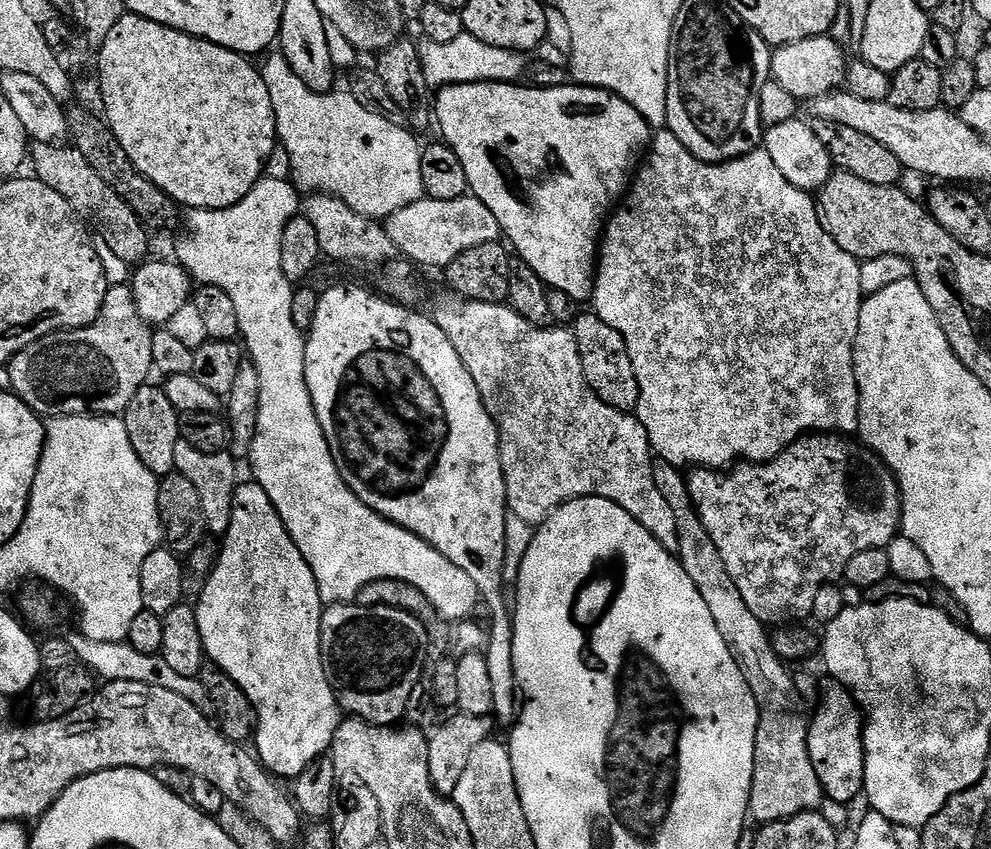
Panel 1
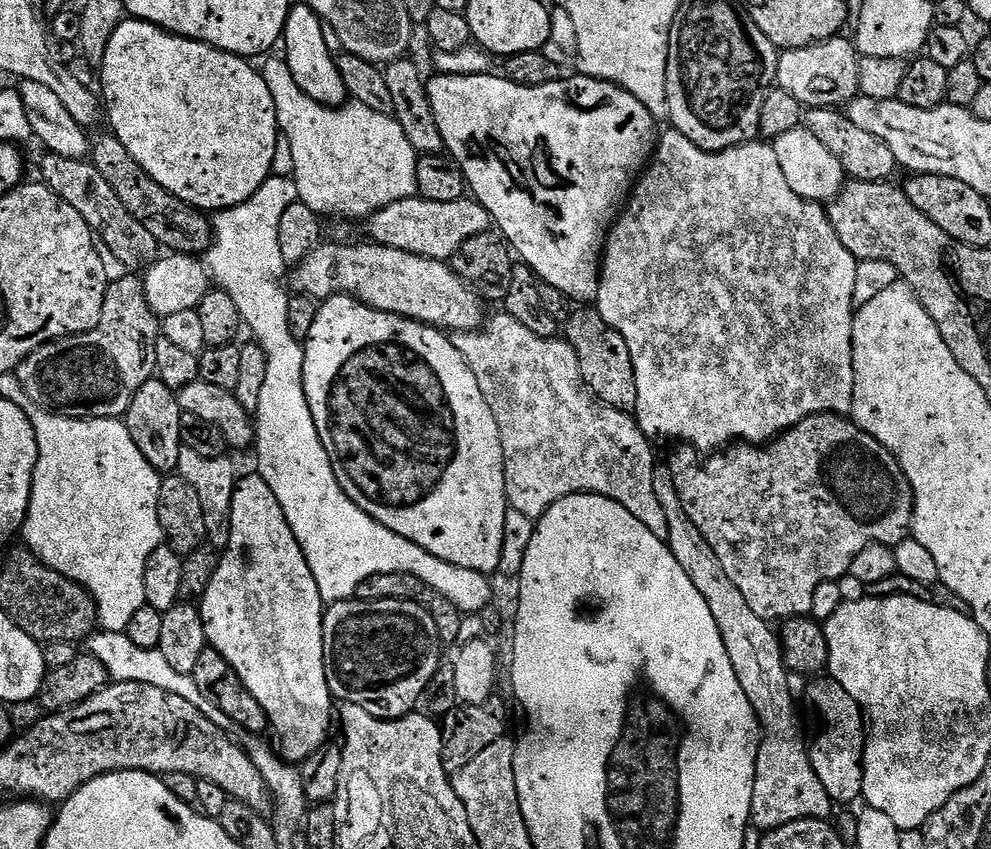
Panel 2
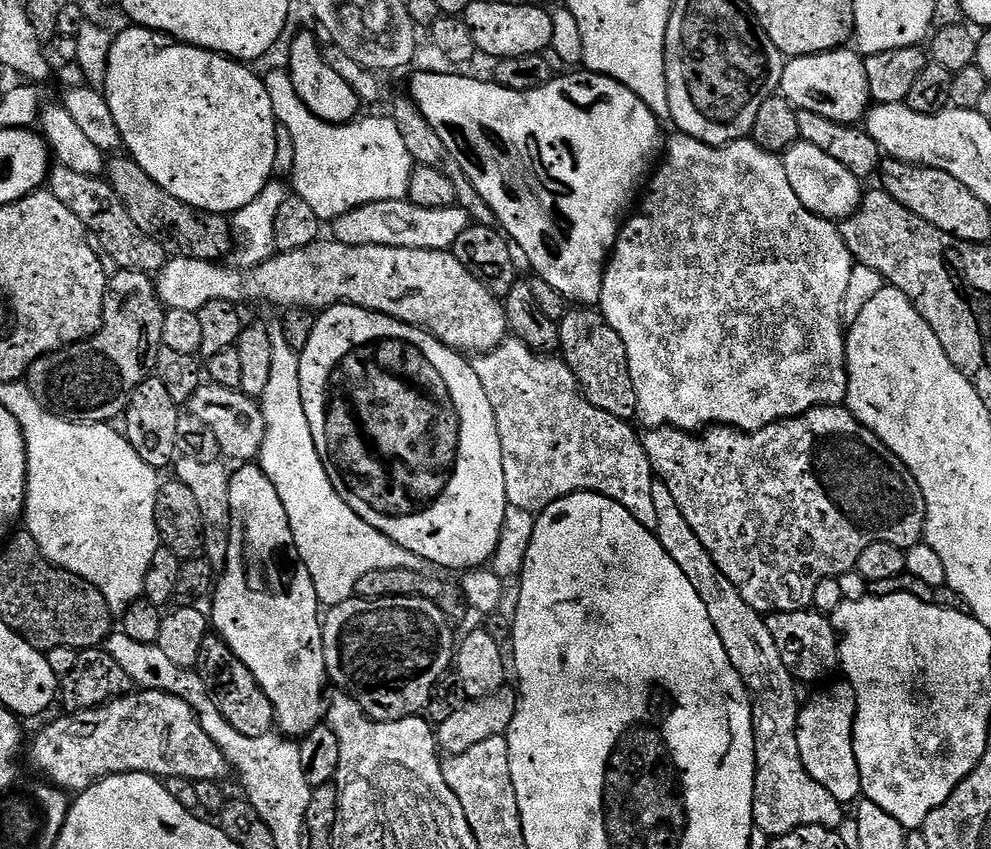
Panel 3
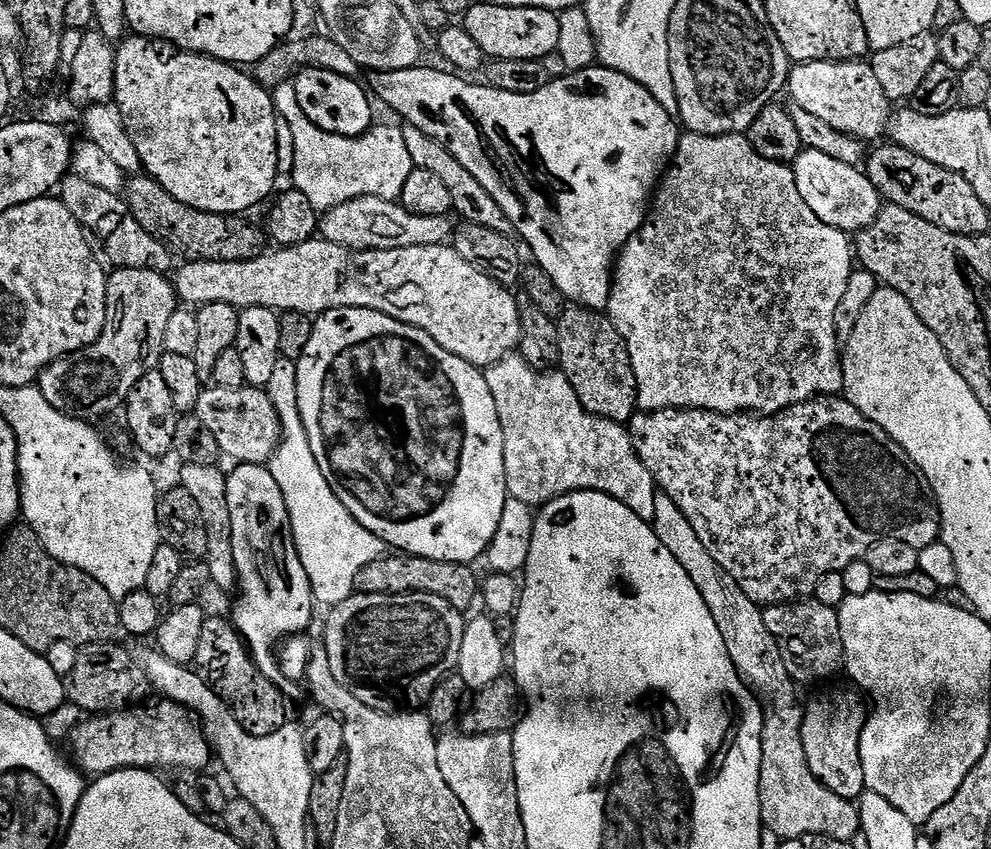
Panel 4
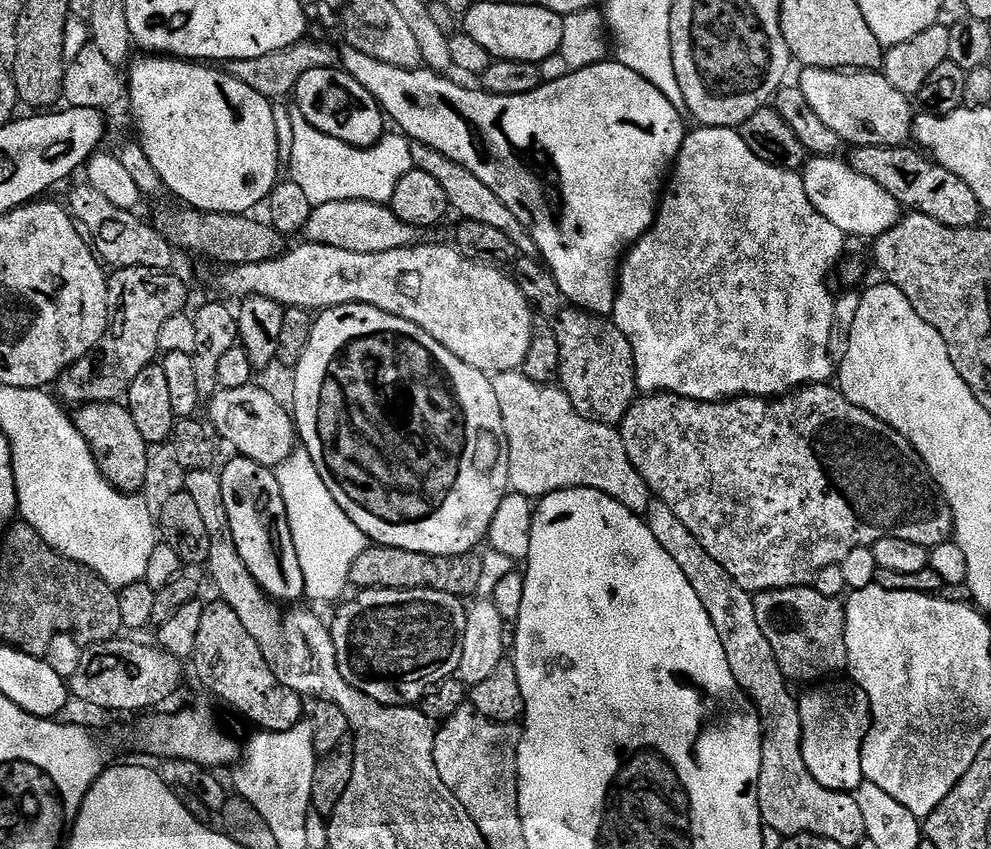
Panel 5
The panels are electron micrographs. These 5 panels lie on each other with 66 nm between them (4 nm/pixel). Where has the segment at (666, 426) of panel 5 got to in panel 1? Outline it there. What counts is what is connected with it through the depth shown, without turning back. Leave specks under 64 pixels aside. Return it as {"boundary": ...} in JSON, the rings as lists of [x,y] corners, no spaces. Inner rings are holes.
{"boundary":[[[844,434],[801,436],[785,452],[778,454],[772,460],[767,460],[765,464],[740,462],[731,470],[696,468],[687,473],[686,479],[692,504],[696,508],[698,518],[702,518],[702,526],[706,526],[714,546],[718,546],[718,554],[722,554],[726,574],[730,574],[730,578],[734,578],[734,586],[738,586],[746,606],[750,606],[754,618],[758,618],[765,626],[771,625],[771,620],[804,622],[805,619],[807,621],[814,610],[814,598],[818,595],[818,590],[822,586],[839,581],[846,570],[846,562],[850,562],[850,558],[854,558],[854,554],[862,554],[862,550],[870,550],[871,548],[887,549],[891,540],[895,540],[901,531],[902,498],[896,476],[885,466],[884,461],[876,453],[864,447],[863,443]]]}

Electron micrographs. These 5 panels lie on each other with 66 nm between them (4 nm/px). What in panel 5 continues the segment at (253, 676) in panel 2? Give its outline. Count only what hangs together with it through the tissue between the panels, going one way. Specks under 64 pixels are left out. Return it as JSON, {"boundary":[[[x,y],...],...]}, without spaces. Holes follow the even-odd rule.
{"boundary":[[[233,455],[231,459],[224,469],[219,469],[218,475],[222,482],[222,502],[226,502],[226,514],[234,534],[234,546],[238,546],[242,562],[246,562],[246,570],[250,570],[254,582],[258,582],[260,589],[273,601],[303,601],[302,566],[298,566],[298,550],[294,550],[286,502],[282,502],[282,490],[275,471],[245,456]]]}

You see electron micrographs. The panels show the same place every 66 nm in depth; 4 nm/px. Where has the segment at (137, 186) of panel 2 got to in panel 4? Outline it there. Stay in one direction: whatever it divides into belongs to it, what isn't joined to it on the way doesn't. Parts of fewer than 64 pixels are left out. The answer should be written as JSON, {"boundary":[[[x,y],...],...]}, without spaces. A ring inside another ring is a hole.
{"boundary":[[[147,174],[133,175],[127,181],[126,199],[128,209],[138,218],[138,226],[172,249],[177,257],[184,256],[180,258],[185,261],[246,262],[263,256],[266,251],[266,232],[261,225],[259,228],[251,224],[240,214],[227,216],[186,206]]]}

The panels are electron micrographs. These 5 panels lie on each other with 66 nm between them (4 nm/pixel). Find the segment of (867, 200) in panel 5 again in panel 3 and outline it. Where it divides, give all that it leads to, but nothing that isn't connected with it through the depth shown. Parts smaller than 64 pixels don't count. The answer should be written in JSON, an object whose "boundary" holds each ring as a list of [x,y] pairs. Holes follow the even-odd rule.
{"boundary":[[[797,142],[793,148],[783,153],[782,159],[786,166],[786,178],[790,178],[790,186],[794,186],[794,194],[798,194],[806,210],[833,222],[843,222],[860,211],[862,180],[839,160],[832,158],[818,146],[805,142]]]}

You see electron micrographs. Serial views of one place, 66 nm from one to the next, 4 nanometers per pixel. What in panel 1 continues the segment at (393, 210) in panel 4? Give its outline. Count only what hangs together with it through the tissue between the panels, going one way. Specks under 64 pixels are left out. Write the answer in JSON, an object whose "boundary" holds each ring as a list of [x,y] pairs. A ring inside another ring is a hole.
{"boundary":[[[471,194],[453,200],[425,198],[410,206],[402,206],[402,210],[388,217],[386,227],[390,242],[394,242],[397,253],[405,261],[437,270],[447,268],[458,254],[466,254],[466,250],[474,250],[474,246],[495,244],[502,236],[498,218],[494,218],[490,209]]]}

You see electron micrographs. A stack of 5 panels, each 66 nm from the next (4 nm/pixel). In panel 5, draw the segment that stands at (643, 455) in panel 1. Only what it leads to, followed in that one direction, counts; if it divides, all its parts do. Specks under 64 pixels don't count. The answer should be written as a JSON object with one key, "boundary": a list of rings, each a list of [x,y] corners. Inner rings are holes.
{"boundary":[[[520,370],[495,373],[492,385],[494,395],[498,397],[498,410],[502,410],[502,426],[508,443],[508,483],[511,491],[543,498],[567,488],[589,488],[622,502],[626,510],[647,513],[654,497],[642,474],[634,470],[634,462],[630,462],[630,454],[626,454],[626,446],[613,425],[599,424],[578,414],[578,410],[574,410],[574,402],[570,402],[563,388],[530,382],[530,378],[526,378]]]}

